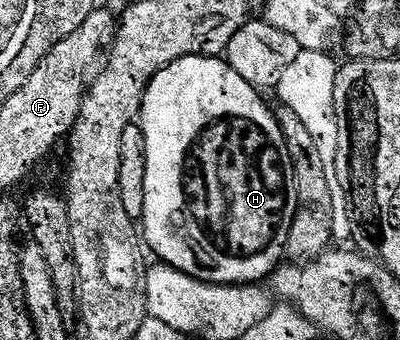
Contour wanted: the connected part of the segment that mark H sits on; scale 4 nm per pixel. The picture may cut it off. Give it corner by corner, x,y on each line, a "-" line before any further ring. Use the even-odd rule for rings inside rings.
193,54
177,58
172,64
160,68
150,77
148,88
142,97
140,125
144,132
146,163
144,164
144,208
140,219
140,234
155,259
161,260
174,270
198,278
201,282
219,284
251,284
257,278
265,279
283,261
286,253
288,232
292,226
298,205
298,183
296,181
296,162
286,144
282,123
278,115
261,98
259,87
248,84
240,72
236,72
221,57

